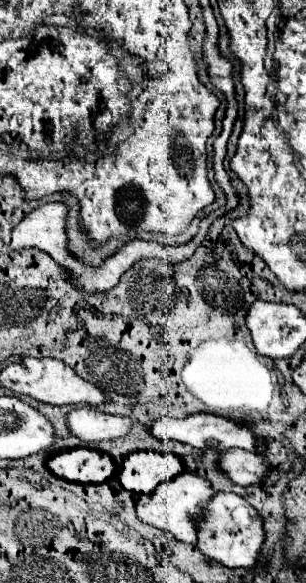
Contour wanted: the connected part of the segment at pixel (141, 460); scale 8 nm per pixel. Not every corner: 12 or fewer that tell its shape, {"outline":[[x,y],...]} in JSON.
{"outline":[[137,451],[121,461],[127,491],[151,495],[185,473],[181,457]]}

